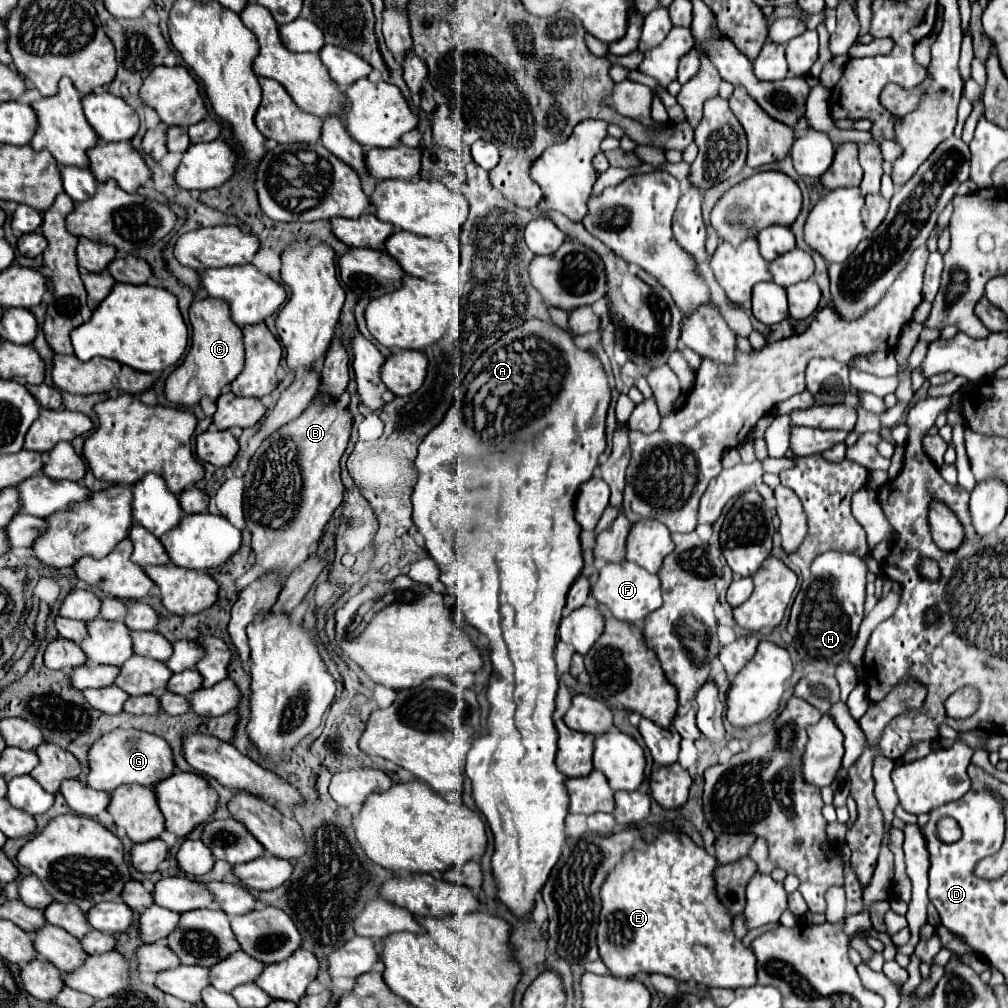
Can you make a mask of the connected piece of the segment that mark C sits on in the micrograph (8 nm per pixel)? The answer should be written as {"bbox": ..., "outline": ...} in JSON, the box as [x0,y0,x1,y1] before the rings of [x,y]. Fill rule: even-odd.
{"bbox":[165,299,243,405],"outline":[[[201,299],[191,303],[191,349],[183,363],[165,381],[165,399],[175,405],[199,405],[203,397],[215,401],[221,389],[243,371],[241,329],[229,319],[229,307],[219,299]]]}

